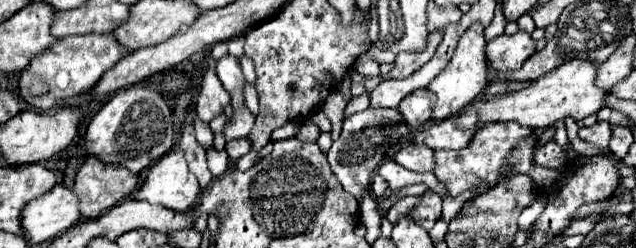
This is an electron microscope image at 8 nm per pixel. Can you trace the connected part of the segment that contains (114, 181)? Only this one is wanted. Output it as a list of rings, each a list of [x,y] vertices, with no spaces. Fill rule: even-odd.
[[[87,157],[75,177],[75,191],[81,197],[81,215],[87,219],[101,217],[105,211],[131,197],[137,185],[139,177],[125,167]]]

